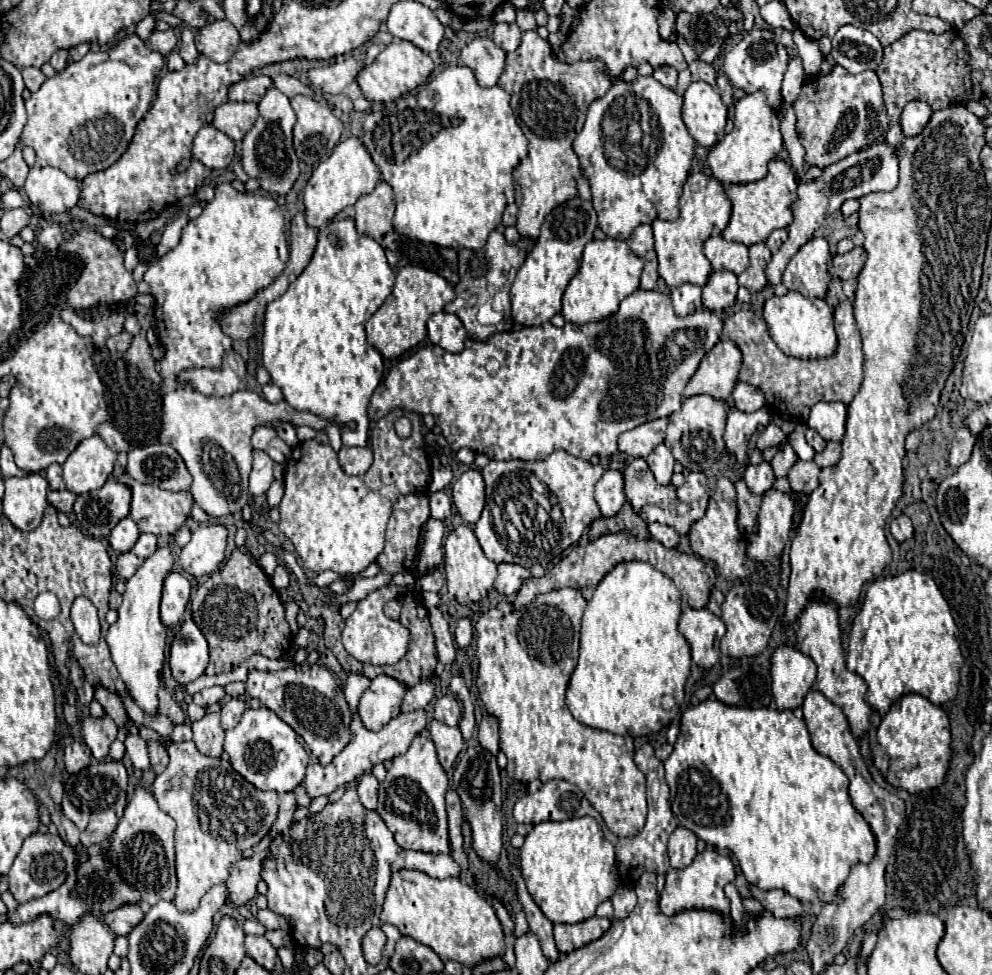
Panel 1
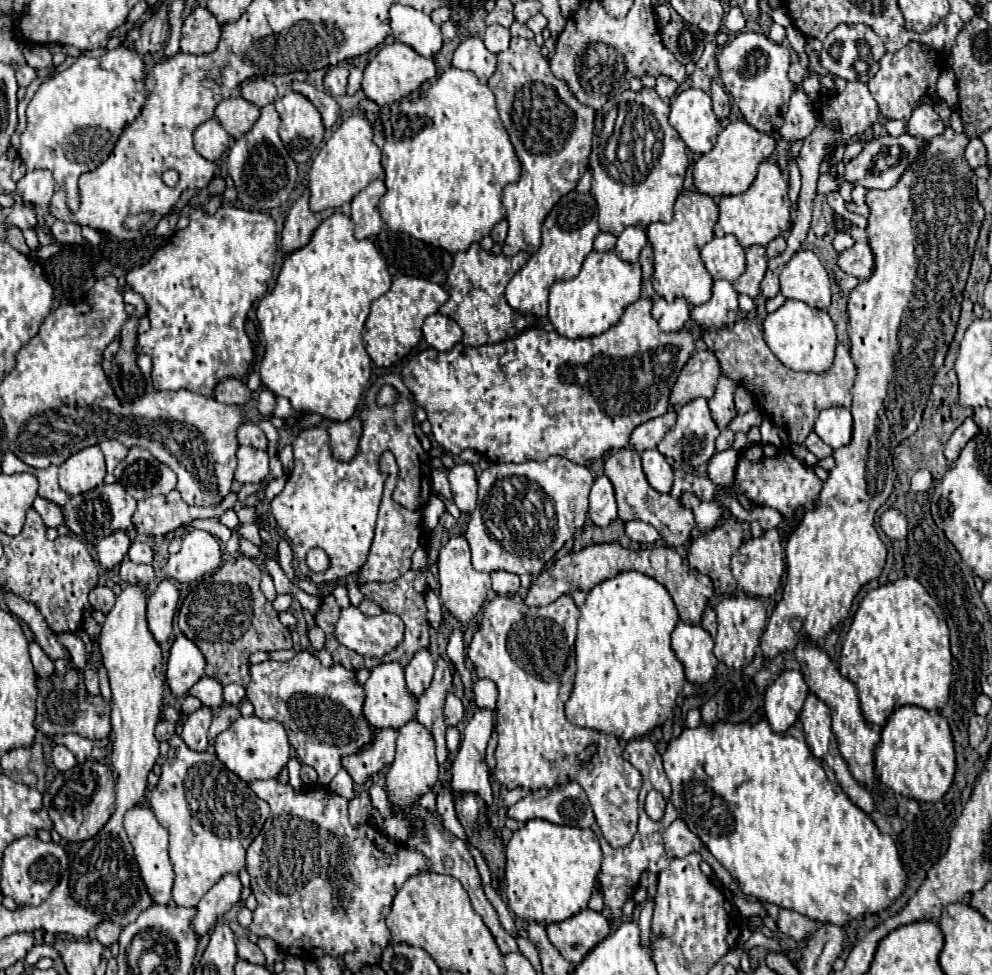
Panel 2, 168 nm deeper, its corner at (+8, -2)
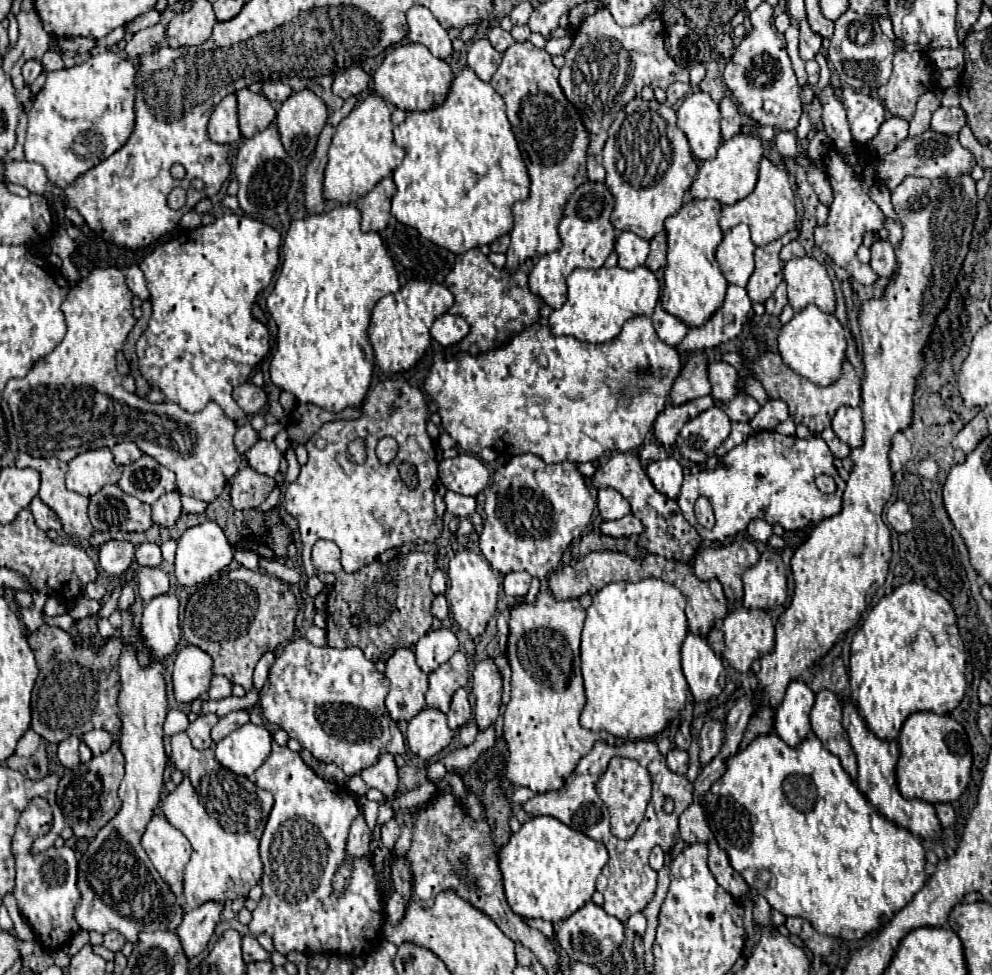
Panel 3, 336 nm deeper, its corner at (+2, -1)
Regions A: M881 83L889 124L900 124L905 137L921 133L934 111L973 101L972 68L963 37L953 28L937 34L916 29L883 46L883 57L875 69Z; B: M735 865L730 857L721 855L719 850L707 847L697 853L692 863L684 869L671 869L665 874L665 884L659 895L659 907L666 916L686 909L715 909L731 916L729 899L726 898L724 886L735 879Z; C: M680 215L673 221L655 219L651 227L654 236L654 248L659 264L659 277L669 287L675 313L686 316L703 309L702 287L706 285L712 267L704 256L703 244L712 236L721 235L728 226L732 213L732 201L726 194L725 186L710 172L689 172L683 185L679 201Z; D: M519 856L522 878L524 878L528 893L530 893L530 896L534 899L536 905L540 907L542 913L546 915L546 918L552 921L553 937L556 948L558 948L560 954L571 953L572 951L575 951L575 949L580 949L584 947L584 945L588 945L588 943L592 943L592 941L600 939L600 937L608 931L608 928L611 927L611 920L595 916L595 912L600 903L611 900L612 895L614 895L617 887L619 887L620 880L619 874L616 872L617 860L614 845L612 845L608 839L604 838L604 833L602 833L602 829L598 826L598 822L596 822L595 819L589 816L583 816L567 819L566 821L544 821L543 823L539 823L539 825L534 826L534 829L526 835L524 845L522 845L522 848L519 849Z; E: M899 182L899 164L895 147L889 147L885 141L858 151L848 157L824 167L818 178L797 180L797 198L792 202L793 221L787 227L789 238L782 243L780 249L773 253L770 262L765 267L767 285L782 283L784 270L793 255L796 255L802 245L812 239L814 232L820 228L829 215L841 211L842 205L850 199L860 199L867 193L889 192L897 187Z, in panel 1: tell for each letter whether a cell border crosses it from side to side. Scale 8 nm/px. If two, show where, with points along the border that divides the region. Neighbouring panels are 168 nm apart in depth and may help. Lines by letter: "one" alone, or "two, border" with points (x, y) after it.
A: two, border (933, 111), (925, 102), (912, 99), (902, 109), (898, 122)
B: one
C: two, border (701, 288), (692, 282), (683, 282), (669, 289)
D: two, border (594, 916), (580, 922), (556, 922), (553, 924)
E: one

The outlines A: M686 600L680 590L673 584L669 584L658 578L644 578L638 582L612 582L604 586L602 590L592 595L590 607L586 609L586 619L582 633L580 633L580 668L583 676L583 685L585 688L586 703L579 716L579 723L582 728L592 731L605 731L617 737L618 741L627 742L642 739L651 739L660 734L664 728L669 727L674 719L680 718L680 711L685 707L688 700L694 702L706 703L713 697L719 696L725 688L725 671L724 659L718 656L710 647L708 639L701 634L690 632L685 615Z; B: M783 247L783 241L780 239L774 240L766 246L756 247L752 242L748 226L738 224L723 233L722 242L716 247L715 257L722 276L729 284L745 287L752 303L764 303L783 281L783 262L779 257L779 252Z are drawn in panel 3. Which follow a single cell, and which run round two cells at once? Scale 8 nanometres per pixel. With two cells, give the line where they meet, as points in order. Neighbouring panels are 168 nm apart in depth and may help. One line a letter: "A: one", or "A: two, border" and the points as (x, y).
A: two, border (688, 630), (680, 647), (680, 665), (687, 682), (690, 697)
B: two, border (757, 247), (753, 251), (754, 269), (745, 287)

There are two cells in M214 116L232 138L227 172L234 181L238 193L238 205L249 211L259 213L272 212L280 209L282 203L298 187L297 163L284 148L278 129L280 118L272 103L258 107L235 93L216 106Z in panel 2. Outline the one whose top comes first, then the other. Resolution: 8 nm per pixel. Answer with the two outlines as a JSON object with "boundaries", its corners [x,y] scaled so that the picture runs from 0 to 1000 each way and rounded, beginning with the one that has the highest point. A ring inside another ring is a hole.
{"boundaries":[[[[237,95],[218,109],[216,119],[221,122],[234,145],[246,142],[262,121],[262,112]]],[[[271,106],[263,110],[260,124],[246,142],[234,145],[232,159],[227,159],[230,162],[229,176],[240,198],[240,210],[251,216],[269,218],[286,212],[284,208],[292,202],[296,190],[301,190],[299,167],[286,152],[280,136],[281,130],[282,121],[277,109]]]]}

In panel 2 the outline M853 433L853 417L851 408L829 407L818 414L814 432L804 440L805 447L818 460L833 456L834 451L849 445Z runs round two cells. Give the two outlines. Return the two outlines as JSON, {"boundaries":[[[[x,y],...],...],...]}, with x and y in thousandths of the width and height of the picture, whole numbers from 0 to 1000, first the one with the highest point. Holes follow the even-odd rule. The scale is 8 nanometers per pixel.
{"boundaries":[[[[836,417],[836,419],[830,419],[822,432],[821,443],[839,461],[843,462],[851,456],[856,456],[860,444],[858,418]]],[[[823,443],[815,445],[813,451],[810,451],[811,458],[815,459],[815,463],[818,463],[820,467],[825,469],[825,472],[832,471],[832,469],[840,468],[842,461],[839,461],[837,456],[831,454]]]]}

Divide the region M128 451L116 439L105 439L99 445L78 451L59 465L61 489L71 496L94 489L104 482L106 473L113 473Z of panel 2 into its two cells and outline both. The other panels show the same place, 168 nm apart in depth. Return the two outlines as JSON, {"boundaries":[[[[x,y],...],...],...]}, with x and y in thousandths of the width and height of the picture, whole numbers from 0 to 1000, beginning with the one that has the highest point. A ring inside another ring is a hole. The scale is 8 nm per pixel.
{"boundaries":[[[[106,450],[100,455],[101,462],[103,463],[106,469],[106,476],[108,479],[108,485],[113,486],[117,477],[127,470],[129,466],[129,459],[123,456],[121,452],[117,450]]],[[[100,456],[87,458],[59,477],[59,496],[69,508],[91,504],[105,494],[108,479]]]]}

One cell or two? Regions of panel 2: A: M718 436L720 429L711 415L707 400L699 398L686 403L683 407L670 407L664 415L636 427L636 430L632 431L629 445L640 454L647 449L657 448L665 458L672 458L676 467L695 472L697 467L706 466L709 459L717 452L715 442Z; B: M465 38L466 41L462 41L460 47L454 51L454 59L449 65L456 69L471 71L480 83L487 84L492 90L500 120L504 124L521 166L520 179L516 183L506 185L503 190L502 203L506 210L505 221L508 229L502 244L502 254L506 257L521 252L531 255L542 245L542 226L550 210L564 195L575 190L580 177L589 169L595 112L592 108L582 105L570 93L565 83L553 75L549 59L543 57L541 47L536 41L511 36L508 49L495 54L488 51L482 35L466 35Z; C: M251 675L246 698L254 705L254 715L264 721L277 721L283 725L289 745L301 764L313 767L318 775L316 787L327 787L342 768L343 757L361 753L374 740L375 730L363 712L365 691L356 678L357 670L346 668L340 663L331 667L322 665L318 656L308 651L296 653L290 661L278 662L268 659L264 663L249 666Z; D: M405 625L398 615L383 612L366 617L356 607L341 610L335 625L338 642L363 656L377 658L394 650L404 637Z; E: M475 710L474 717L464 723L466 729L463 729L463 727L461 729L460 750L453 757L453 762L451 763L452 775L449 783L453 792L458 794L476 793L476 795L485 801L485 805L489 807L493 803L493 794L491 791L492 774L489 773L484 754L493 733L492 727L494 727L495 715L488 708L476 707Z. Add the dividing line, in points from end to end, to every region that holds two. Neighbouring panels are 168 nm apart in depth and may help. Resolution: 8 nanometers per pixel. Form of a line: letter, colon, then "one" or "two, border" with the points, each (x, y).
A: two, border (675, 408), (676, 419), (674, 426), (661, 438), (657, 447)
B: two, border (497, 54), (495, 70), (487, 79), (487, 83)
C: one
D: one
E: one

